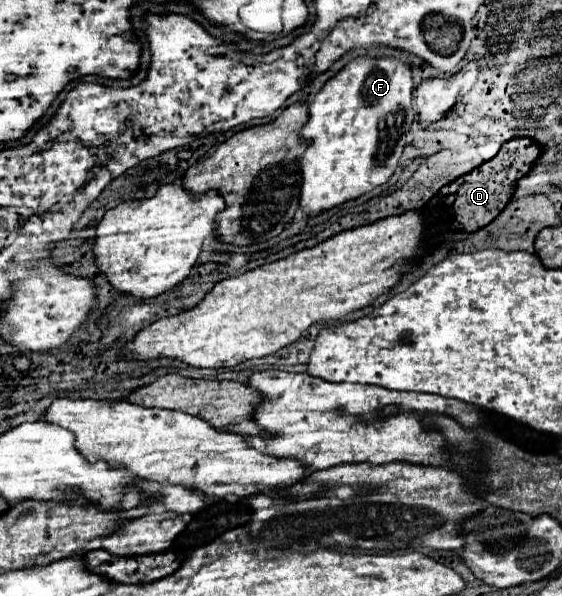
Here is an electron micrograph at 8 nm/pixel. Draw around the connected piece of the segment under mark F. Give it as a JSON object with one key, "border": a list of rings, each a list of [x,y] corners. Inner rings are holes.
{"border":[[[395,56],[353,58],[343,70],[325,82],[309,106],[309,122],[301,138],[311,140],[301,156],[301,206],[307,214],[319,214],[389,180],[407,144],[407,132],[415,122],[413,70]]]}

